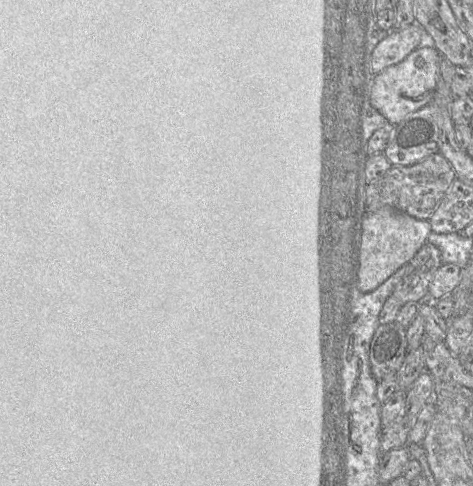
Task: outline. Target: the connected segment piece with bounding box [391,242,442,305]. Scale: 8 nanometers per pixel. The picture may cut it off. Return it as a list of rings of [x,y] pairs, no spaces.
[[[426,242],[409,262],[410,271],[395,286],[393,297],[403,304],[428,301],[429,285],[442,265],[440,250]]]

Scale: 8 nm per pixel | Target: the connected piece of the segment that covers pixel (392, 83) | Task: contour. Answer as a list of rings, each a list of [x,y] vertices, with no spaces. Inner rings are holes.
[[[430,43],[412,51],[403,61],[384,69],[374,78],[371,103],[390,123],[398,124],[409,113],[430,104],[436,96],[439,67],[443,57]]]

